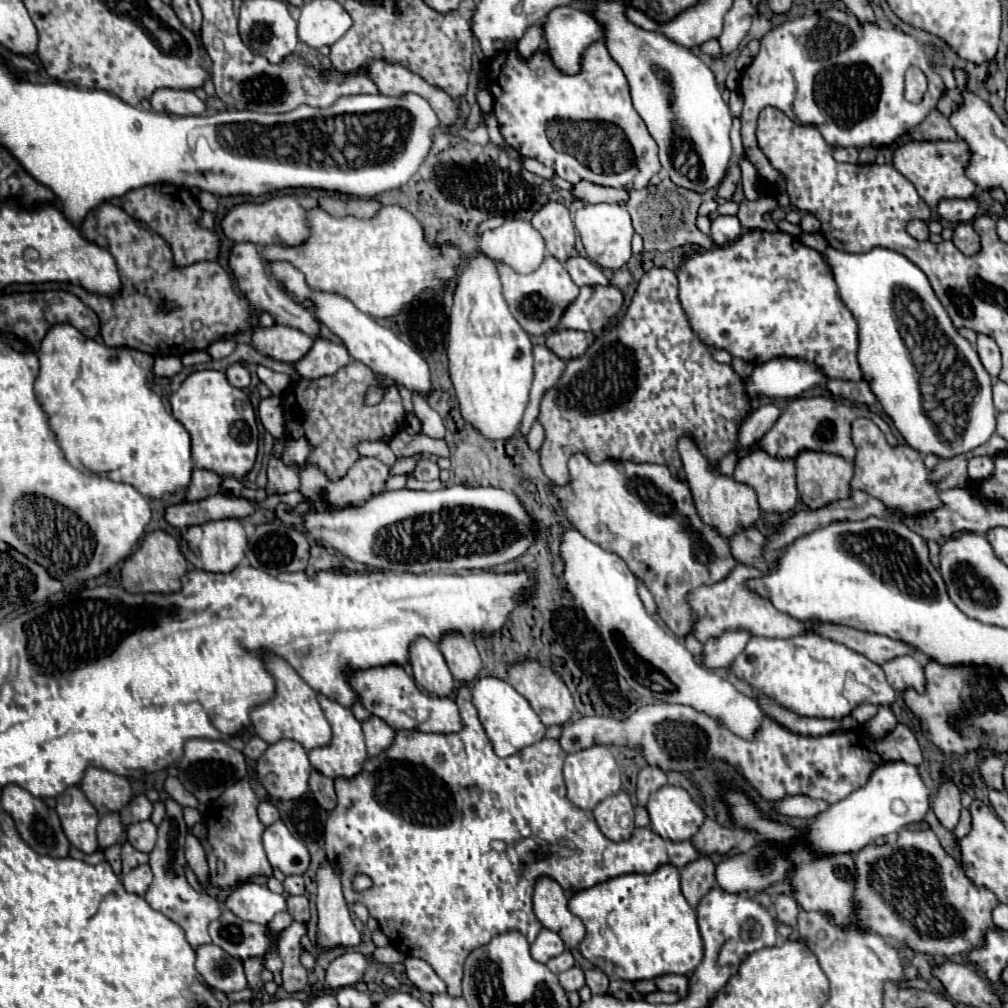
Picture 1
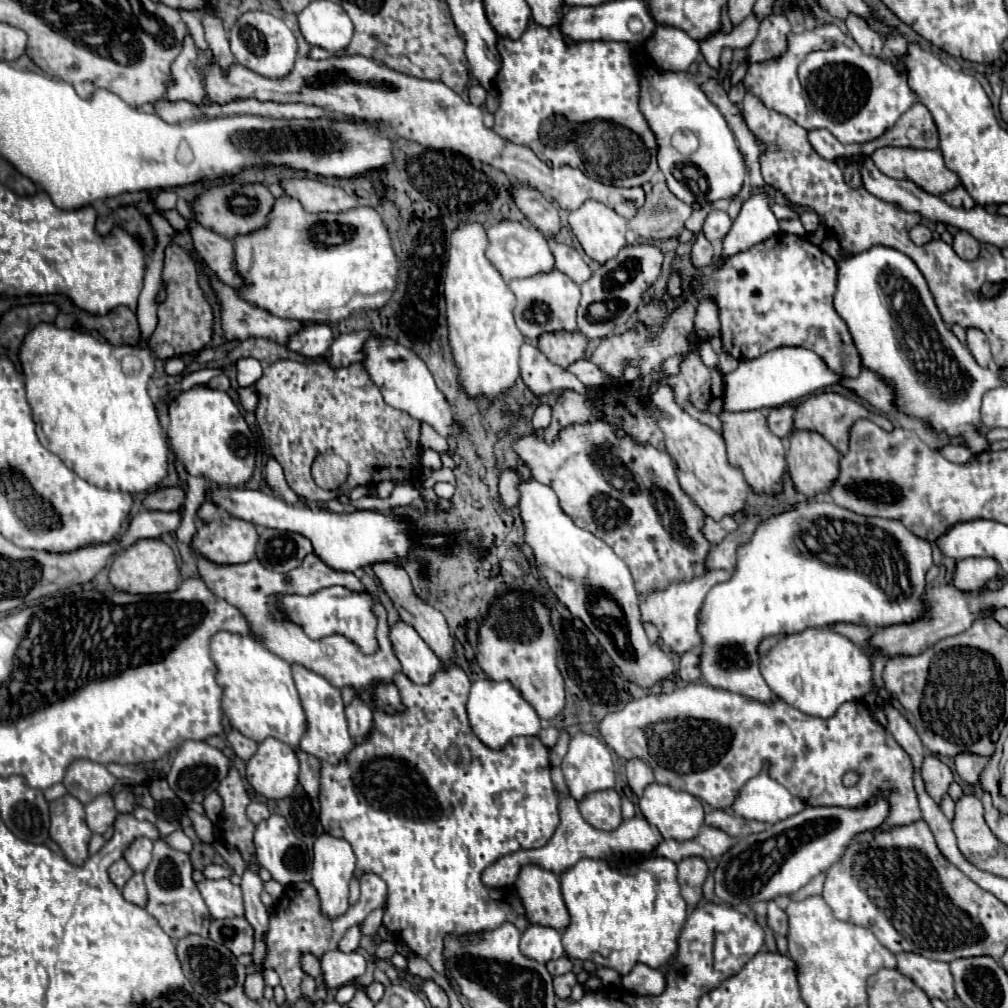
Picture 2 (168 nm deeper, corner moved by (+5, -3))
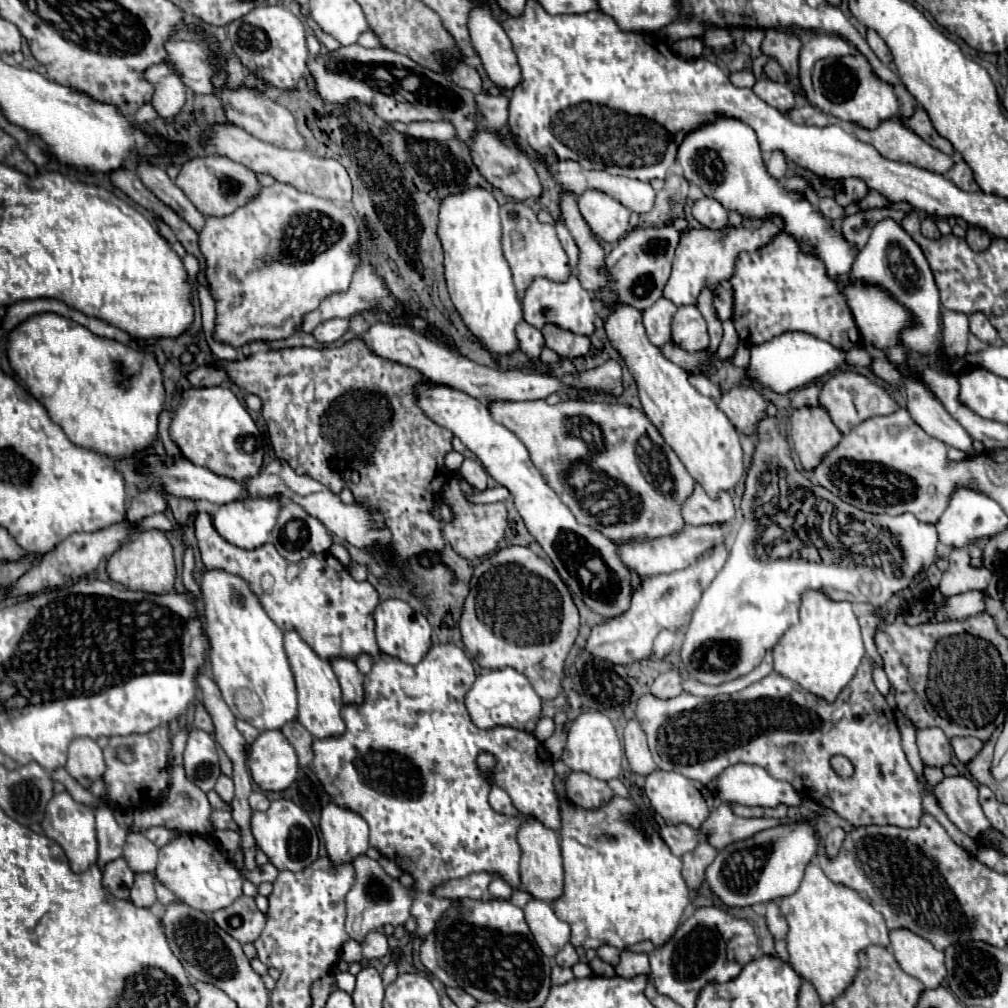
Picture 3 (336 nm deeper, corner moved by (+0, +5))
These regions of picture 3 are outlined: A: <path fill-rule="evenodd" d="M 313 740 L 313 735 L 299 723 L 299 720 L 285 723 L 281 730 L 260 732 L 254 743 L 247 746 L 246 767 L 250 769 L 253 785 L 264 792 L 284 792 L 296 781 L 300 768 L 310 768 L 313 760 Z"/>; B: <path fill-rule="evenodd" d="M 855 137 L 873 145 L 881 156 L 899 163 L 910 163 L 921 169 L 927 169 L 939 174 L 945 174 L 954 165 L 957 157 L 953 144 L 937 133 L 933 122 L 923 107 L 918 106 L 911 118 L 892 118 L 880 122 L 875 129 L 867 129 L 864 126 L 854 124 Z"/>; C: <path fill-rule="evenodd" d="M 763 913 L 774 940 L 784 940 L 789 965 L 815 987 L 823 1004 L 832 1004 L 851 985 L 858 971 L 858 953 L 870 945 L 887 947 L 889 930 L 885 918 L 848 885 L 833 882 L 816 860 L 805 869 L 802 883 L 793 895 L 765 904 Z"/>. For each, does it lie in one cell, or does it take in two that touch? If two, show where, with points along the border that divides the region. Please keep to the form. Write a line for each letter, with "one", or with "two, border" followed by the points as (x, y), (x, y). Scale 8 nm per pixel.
A: two, border (280, 730), (294, 750), (300, 767)
B: two, border (902, 118), (924, 140), (954, 158)
C: two, border (778, 902), (779, 910), (787, 924), (784, 940)

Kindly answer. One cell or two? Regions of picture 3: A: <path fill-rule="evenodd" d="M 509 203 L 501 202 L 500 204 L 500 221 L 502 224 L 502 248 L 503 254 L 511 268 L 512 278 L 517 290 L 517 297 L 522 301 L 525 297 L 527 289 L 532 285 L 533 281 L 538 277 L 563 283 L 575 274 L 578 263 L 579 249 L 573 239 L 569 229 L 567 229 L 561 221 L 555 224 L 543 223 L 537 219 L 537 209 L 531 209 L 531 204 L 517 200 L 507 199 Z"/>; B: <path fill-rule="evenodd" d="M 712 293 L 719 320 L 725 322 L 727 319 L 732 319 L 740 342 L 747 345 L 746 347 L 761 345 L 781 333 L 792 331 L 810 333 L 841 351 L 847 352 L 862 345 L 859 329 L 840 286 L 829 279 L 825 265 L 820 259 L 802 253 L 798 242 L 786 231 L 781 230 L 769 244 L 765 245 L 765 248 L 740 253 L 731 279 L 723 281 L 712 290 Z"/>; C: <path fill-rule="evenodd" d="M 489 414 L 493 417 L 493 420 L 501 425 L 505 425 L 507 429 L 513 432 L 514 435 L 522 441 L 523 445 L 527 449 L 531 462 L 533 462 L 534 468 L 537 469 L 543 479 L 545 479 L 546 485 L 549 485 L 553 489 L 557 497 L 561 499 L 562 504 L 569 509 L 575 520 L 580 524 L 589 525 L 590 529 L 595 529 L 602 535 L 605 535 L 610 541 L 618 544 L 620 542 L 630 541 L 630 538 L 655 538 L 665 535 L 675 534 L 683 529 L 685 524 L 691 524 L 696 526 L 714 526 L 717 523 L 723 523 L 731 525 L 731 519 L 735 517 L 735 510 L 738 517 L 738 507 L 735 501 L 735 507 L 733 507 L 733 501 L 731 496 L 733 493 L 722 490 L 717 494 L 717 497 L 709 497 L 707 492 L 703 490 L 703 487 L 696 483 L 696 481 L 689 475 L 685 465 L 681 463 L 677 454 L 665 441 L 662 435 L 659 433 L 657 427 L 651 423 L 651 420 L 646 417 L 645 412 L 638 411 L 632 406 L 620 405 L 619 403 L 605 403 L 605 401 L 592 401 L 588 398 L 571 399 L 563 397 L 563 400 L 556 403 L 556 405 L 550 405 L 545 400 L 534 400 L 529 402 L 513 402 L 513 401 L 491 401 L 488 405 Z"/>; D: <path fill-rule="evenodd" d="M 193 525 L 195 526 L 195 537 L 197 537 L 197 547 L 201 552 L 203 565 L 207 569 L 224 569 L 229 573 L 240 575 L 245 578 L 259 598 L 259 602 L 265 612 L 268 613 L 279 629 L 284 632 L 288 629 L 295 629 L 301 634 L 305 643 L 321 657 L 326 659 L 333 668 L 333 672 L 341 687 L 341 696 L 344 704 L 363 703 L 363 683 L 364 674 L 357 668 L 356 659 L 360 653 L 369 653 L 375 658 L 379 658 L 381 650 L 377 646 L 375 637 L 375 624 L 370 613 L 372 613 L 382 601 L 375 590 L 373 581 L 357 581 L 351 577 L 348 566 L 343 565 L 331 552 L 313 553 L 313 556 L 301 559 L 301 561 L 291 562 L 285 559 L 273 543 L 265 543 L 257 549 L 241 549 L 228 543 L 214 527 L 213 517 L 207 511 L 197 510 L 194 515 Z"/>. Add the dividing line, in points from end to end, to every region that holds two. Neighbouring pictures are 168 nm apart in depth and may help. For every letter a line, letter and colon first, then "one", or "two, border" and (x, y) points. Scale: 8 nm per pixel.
A: two, border (554, 224), (556, 236), (574, 271)
B: two, border (730, 280), (733, 294), (732, 318)
C: two, border (696, 483), (692, 491), (680, 504), (680, 515), (685, 523)
D: two, border (328, 660), (332, 656), (348, 656), (355, 660)

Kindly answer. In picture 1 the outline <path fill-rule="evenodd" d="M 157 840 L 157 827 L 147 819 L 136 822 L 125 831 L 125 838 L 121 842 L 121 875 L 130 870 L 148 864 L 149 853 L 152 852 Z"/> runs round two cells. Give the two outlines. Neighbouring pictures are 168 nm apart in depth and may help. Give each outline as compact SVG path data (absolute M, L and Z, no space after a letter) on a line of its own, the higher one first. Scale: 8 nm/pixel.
M147 819L136 822L125 831L125 841L137 851L149 854L154 849L157 840L157 827Z
M123 840L121 842L121 875L128 874L130 870L148 864L149 854L135 850L129 842Z

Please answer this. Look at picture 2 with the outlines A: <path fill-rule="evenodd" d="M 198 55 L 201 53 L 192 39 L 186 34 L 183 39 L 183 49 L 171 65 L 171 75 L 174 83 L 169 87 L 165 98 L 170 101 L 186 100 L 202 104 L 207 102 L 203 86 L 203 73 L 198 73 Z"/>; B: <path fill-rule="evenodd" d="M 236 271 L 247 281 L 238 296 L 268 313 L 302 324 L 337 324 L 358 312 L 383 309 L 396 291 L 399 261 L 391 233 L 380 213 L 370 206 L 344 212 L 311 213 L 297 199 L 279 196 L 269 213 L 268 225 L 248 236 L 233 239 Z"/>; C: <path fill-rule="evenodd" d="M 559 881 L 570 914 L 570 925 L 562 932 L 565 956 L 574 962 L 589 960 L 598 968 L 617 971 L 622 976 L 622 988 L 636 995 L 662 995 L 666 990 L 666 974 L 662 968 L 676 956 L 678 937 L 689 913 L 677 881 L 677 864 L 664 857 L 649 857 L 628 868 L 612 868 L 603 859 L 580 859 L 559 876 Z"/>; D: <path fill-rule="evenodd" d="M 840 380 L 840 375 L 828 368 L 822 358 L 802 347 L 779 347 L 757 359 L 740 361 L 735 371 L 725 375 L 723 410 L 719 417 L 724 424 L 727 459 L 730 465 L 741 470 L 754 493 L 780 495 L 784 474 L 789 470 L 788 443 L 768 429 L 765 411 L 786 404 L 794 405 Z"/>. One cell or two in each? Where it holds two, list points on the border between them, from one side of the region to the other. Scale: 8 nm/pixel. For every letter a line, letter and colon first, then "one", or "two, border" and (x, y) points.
A: one
B: one
C: two, border (661, 969), (639, 962), (622, 976)
D: two, border (723, 410), (762, 409), (764, 411)

